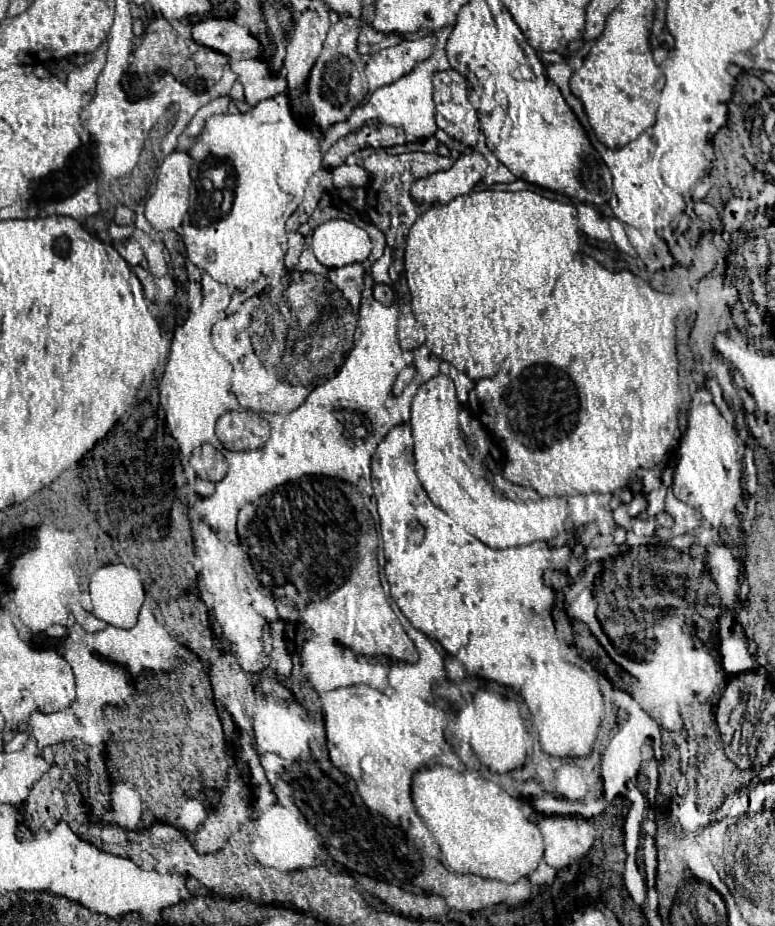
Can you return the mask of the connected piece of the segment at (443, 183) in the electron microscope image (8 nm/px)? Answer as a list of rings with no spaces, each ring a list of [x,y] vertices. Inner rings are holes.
[[[463,154],[459,156],[451,168],[433,172],[427,178],[419,178],[411,186],[411,196],[417,202],[425,202],[429,206],[447,204],[455,196],[469,194],[479,178],[485,174],[487,160],[479,154]]]

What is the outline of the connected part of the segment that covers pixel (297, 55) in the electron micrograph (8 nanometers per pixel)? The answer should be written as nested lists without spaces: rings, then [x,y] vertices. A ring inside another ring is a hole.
[[[317,4],[311,10],[305,10],[295,26],[295,32],[291,36],[291,42],[287,46],[287,56],[283,62],[283,70],[285,70],[285,82],[287,82],[287,92],[295,98],[295,110],[303,112],[303,104],[299,102],[303,90],[305,90],[305,80],[309,76],[309,70],[313,68],[315,60],[321,56],[323,50],[323,42],[327,38],[327,32],[331,28],[331,20],[329,20],[329,8],[325,4]]]

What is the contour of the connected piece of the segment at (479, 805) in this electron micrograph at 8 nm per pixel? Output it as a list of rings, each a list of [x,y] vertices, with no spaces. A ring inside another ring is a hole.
[[[445,764],[421,768],[413,778],[411,792],[421,820],[425,822],[427,830],[431,832],[435,844],[443,854],[441,862],[449,870],[457,874],[495,878],[511,884],[533,874],[537,870],[537,864],[543,860],[545,844],[539,828],[525,818],[525,814],[519,808],[519,802],[515,802],[513,796],[509,796],[501,786],[497,786],[497,782],[485,780],[479,772],[457,772]]]

